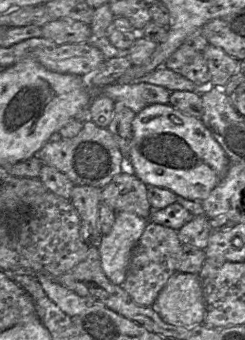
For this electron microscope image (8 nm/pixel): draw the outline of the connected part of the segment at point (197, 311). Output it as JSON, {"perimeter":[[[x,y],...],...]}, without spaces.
{"perimeter":[[[176,272],[158,295],[153,308],[170,324],[203,324],[206,308],[199,275]]]}

